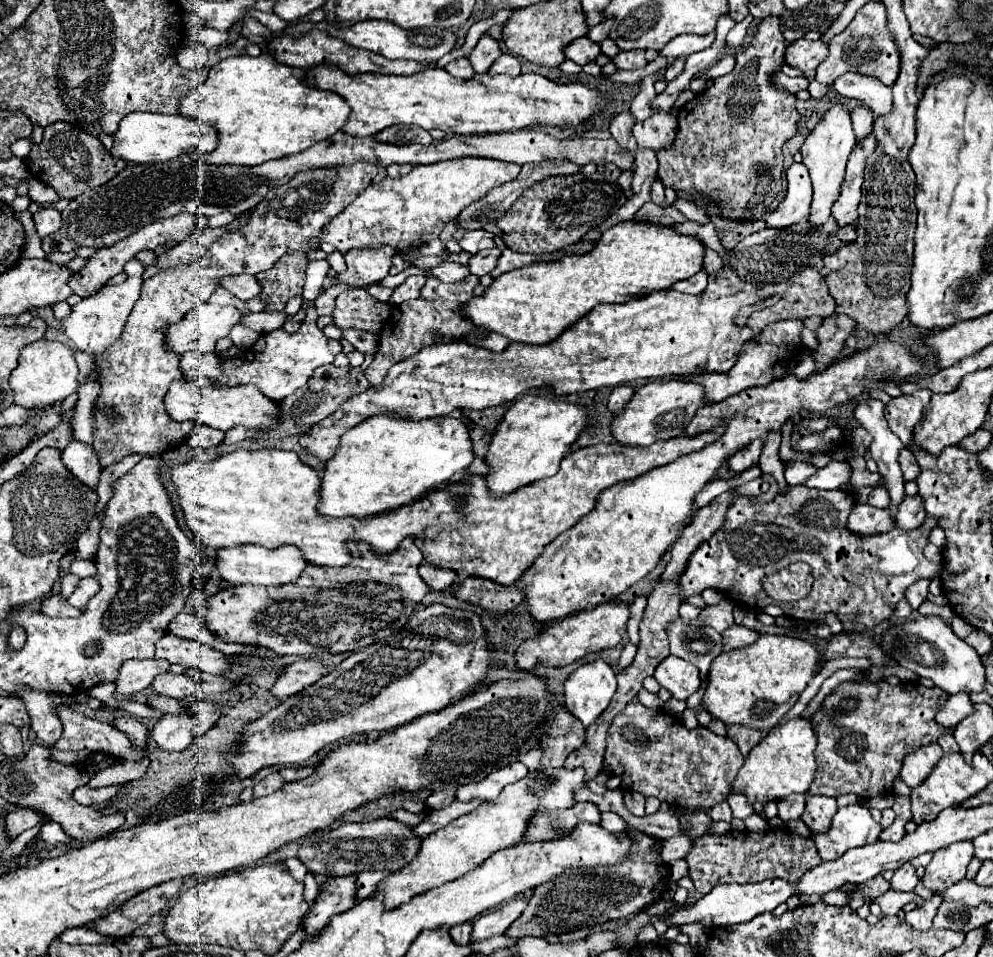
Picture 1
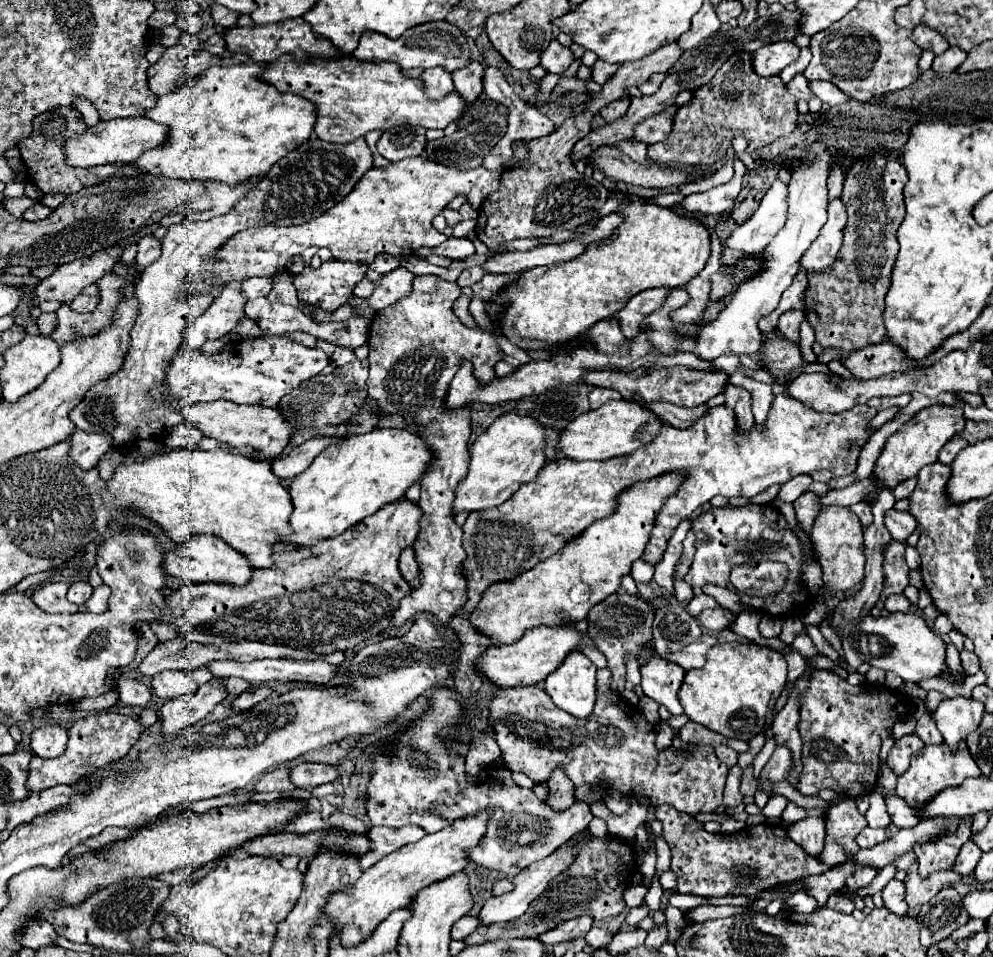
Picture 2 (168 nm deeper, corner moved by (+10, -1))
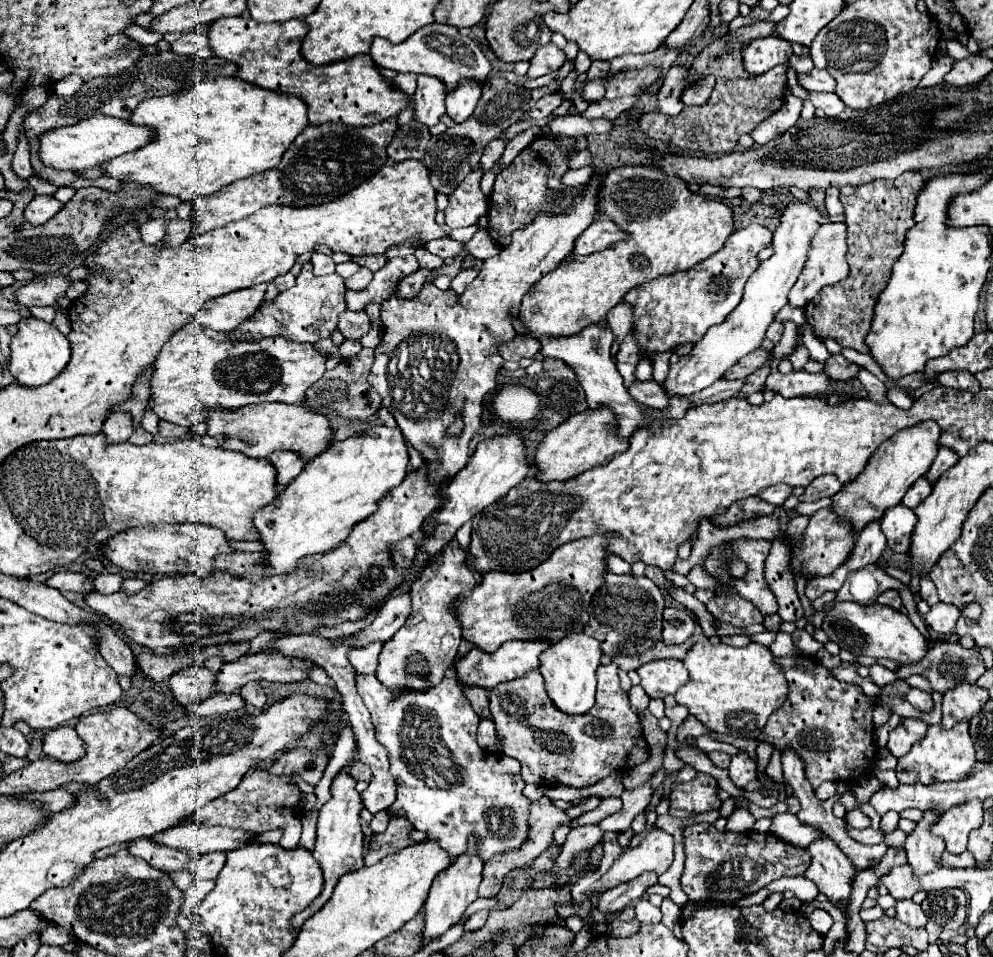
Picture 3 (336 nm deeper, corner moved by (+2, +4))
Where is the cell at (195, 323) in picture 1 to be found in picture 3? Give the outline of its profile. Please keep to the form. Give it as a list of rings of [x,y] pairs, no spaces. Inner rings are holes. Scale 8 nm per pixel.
[[[266,285],[246,287],[244,291],[232,291],[232,295],[222,295],[204,305],[196,315],[200,325],[216,331],[232,331],[242,321],[246,321],[256,307],[264,301]]]

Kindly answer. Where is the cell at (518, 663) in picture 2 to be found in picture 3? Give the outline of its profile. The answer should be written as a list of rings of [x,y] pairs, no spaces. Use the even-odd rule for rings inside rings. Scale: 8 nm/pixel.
[[[508,641],[494,653],[484,653],[480,649],[470,649],[464,655],[460,655],[460,659],[454,665],[456,679],[458,679],[460,687],[472,687],[474,685],[474,687],[492,689],[498,683],[518,679],[524,673],[538,669],[538,657],[548,647],[550,647],[550,643],[544,643],[544,641]]]

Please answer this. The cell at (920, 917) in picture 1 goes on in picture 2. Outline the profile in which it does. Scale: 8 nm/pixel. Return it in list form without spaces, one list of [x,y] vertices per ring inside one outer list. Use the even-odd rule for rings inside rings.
[[[912,866],[908,870],[908,876],[904,880],[906,884],[906,902],[908,902],[908,916],[916,918],[920,912],[920,906],[926,904],[928,900],[932,900],[932,896],[936,896],[942,888],[954,888],[964,880],[964,876],[960,876],[958,872],[936,872],[930,878],[922,880],[918,876],[916,866]]]

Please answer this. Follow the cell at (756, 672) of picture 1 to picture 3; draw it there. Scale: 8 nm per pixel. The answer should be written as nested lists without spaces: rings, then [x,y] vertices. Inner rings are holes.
[[[696,641],[684,657],[684,665],[690,679],[680,691],[676,691],[676,703],[688,707],[690,715],[702,721],[710,731],[730,737],[756,739],[768,717],[780,707],[780,703],[784,703],[788,693],[788,683],[780,667],[774,663],[774,655],[768,647],[758,643],[732,647],[724,643],[712,645],[708,641]]]

